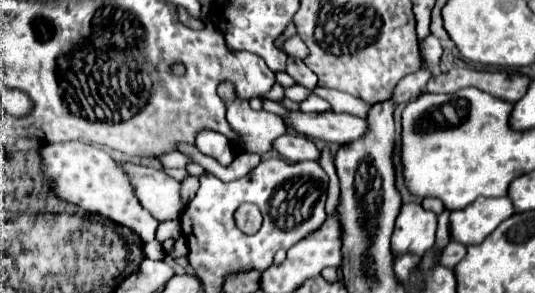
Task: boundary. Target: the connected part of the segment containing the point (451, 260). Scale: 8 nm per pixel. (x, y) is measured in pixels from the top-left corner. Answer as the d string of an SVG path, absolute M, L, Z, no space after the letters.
M450 240L450 244L448 244L448 246L444 248L444 252L442 252L440 264L446 266L446 268L454 268L464 256L466 256L466 246L460 244L460 242Z

